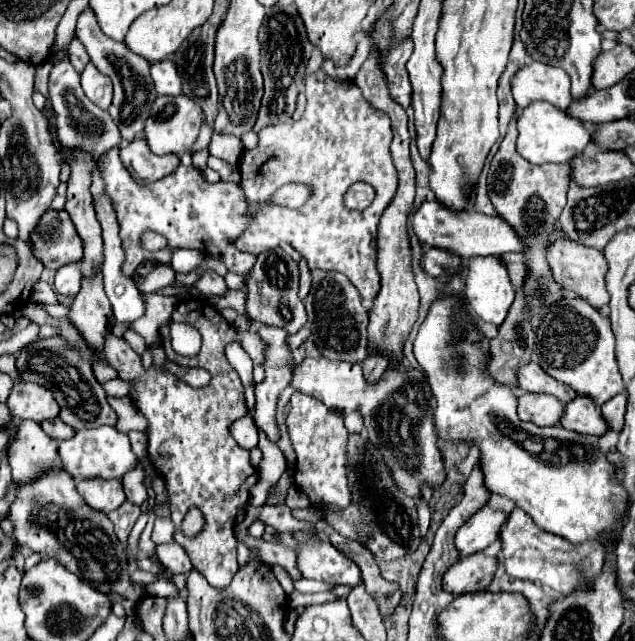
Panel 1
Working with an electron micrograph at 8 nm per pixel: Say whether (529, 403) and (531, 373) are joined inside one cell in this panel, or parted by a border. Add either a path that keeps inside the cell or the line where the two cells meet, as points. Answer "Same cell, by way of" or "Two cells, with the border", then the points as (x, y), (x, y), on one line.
Two cells, with the border (520, 392), (547, 394), (556, 397), (558, 398), (558, 400), (561, 400), (565, 403)

